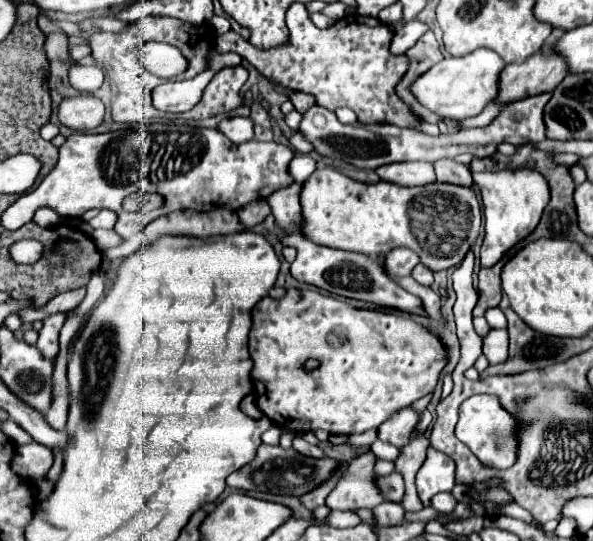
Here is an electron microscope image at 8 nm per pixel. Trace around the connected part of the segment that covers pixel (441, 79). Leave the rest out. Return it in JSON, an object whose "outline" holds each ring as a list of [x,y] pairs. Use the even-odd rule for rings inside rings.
{"outline":[[[476,49],[464,57],[446,57],[436,67],[426,71],[412,83],[412,93],[430,111],[444,119],[468,119],[478,115],[498,95],[498,79],[504,69],[504,61],[492,49]]]}

